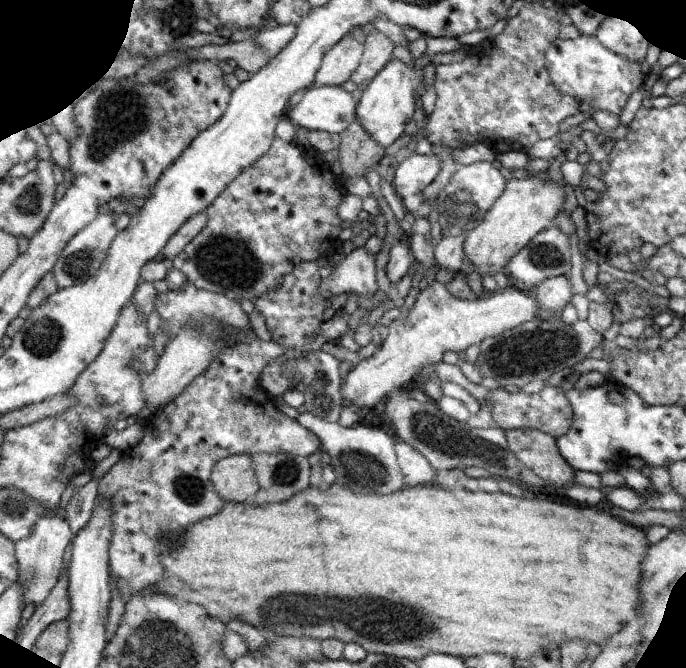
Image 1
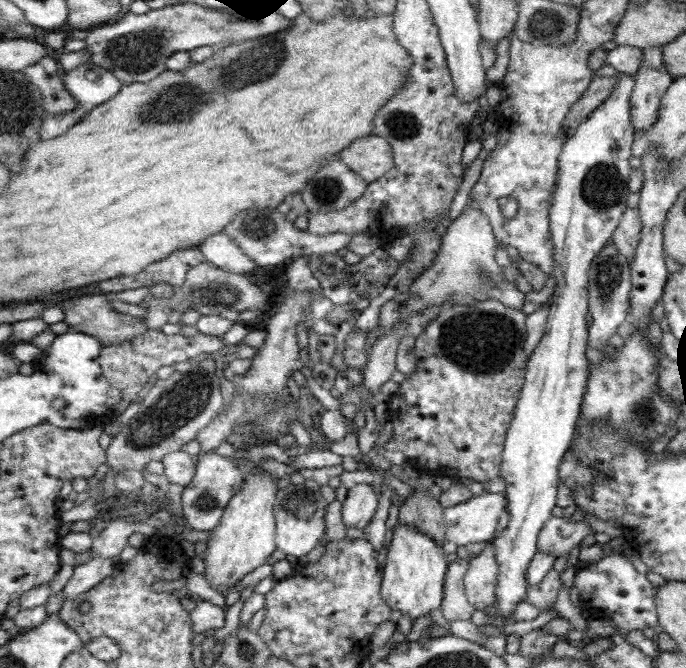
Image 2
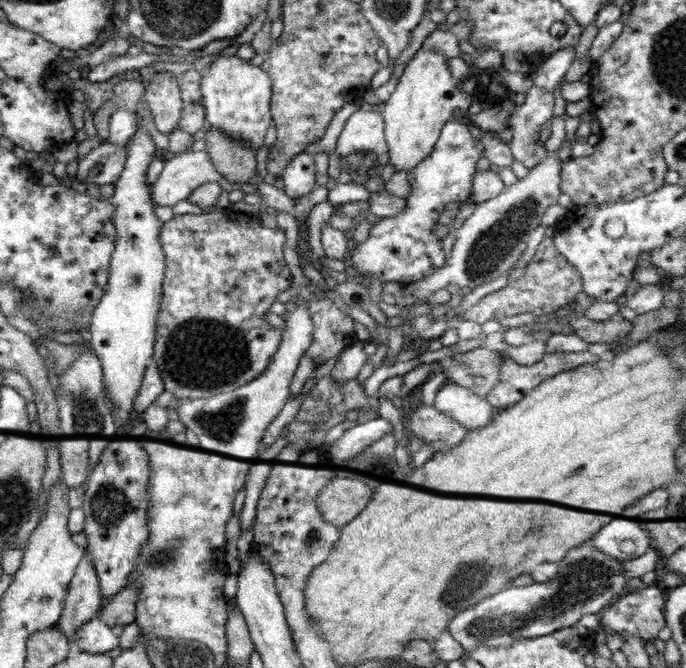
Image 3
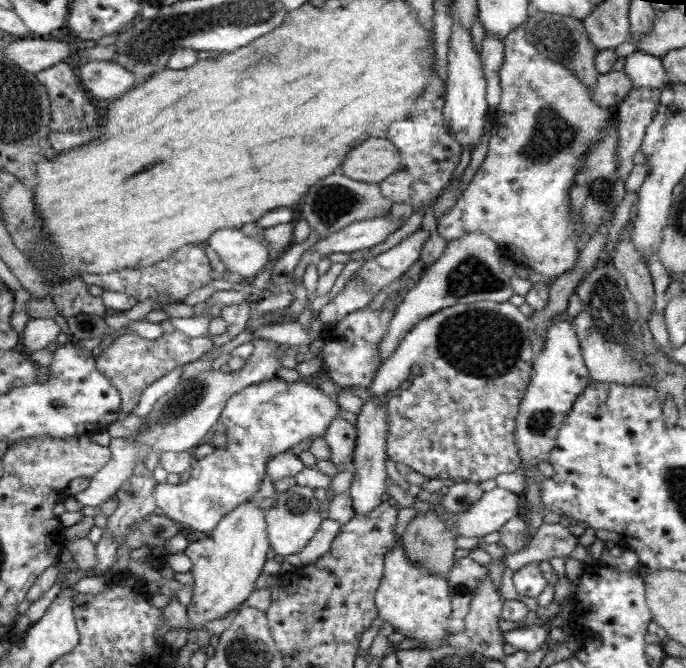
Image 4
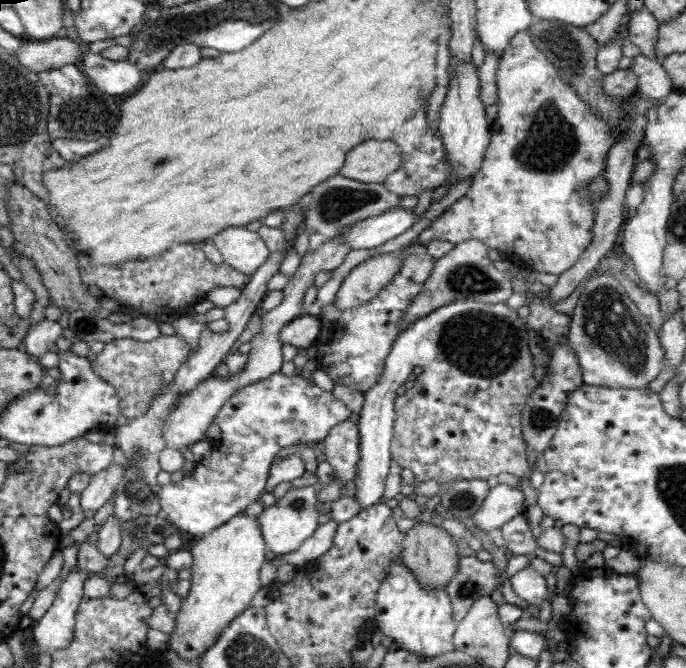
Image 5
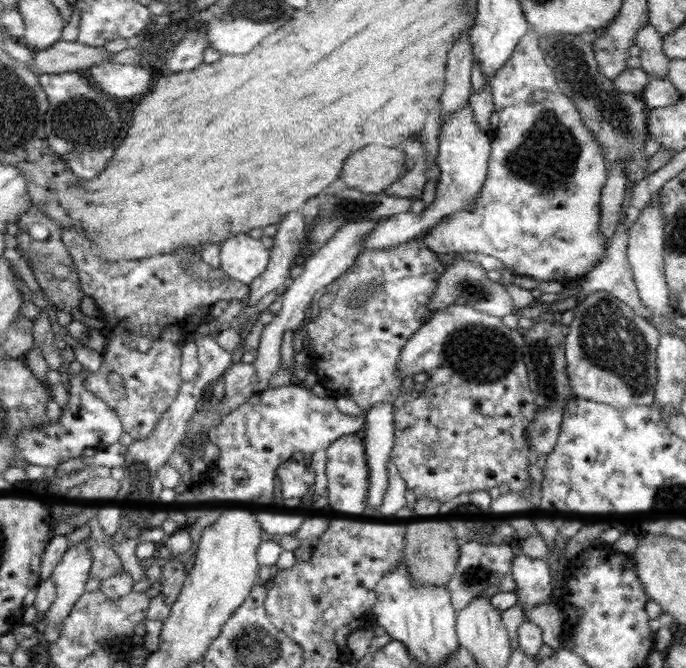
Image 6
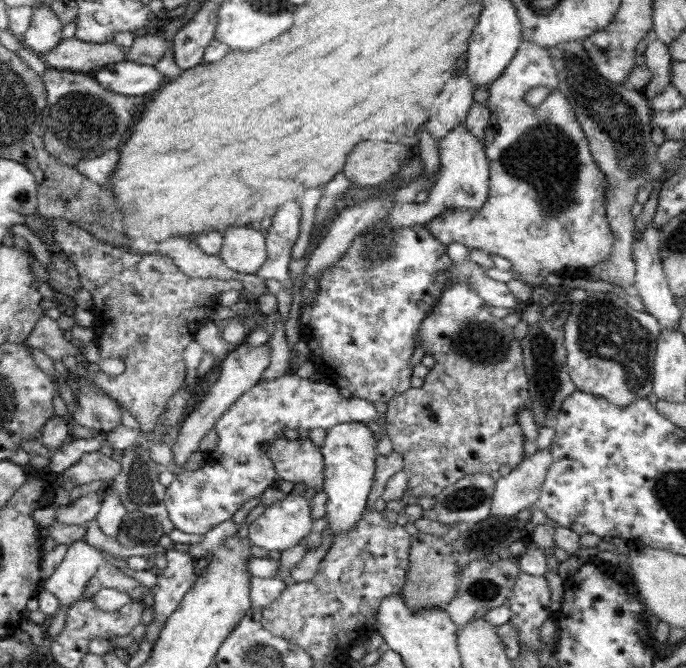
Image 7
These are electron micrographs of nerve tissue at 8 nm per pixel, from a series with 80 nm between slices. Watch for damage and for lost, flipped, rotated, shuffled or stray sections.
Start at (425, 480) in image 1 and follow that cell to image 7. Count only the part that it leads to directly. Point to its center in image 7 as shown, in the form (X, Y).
(244, 250)

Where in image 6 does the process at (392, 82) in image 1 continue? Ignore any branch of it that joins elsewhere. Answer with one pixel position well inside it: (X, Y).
(423, 618)

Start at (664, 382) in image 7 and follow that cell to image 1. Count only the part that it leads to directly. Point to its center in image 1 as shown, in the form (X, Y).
(17, 206)

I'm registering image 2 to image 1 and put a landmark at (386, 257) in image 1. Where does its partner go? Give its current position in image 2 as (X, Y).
(343, 422)

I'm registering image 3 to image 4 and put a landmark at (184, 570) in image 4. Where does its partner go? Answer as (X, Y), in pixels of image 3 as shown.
(465, 79)

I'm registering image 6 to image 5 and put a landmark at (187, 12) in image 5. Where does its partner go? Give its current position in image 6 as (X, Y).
(187, 15)

